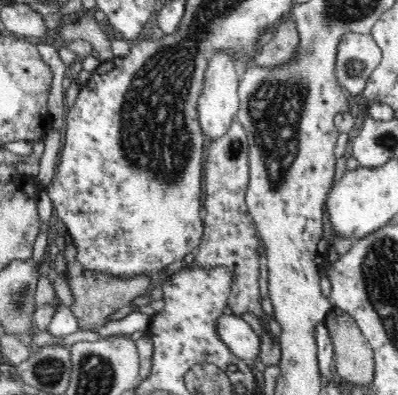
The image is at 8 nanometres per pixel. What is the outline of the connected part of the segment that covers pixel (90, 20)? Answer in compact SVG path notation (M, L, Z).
M84 12L84 14L78 18L78 22L64 24L64 26L58 28L54 34L56 34L58 40L64 40L64 42L72 42L72 40L78 40L78 38L88 40L88 42L94 46L94 50L98 50L102 64L116 58L114 52L112 52L112 44L110 44L110 40L108 40L108 36L104 34L104 30L96 24L94 14Z

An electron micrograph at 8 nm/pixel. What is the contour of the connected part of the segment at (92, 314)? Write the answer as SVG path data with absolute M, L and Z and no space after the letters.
M68 244L64 246L64 258L66 262L70 264L70 272L66 272L68 280L70 280L70 286L72 286L72 292L76 296L76 306L72 308L74 316L78 318L78 324L80 324L80 330L88 332L102 324L106 324L106 318L108 316L114 316L118 310L130 306L136 298L142 298L146 296L150 290L152 290L152 278L136 278L136 280L114 280L114 278L108 278L106 274L92 274L88 270L82 268L80 260L78 260L78 254L76 254L76 246L74 244Z

